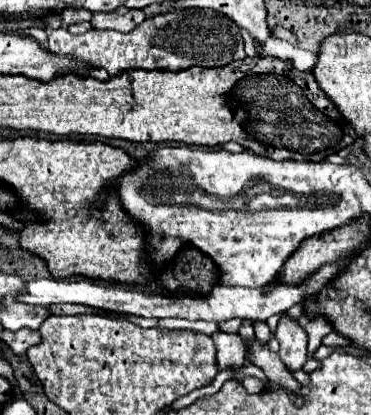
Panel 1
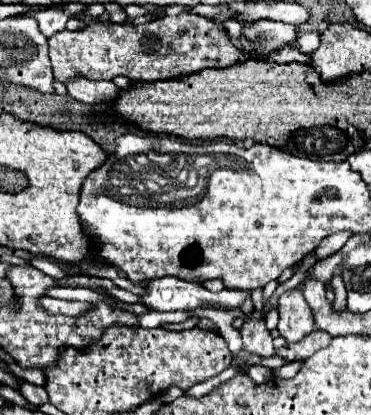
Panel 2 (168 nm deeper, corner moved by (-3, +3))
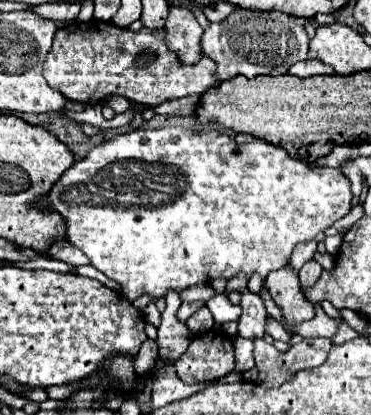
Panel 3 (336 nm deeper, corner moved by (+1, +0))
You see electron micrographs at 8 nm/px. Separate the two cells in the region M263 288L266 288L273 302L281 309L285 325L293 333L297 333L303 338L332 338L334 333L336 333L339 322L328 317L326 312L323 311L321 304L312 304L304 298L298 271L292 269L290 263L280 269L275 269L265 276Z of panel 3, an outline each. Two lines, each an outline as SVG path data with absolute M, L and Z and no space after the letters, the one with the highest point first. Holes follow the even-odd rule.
M290 263L265 276L263 288L281 309L288 328L315 317L314 304L304 298L298 271L292 269Z
M314 304L315 317L292 326L291 331L303 338L332 338L339 322L326 315L321 304Z

